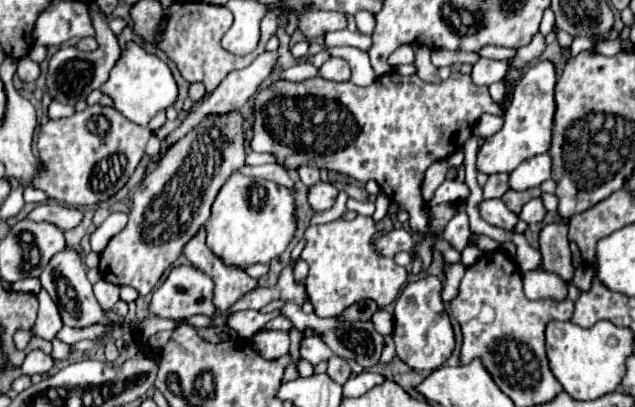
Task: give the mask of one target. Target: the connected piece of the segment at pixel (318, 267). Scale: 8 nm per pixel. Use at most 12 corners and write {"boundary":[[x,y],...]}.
{"boundary":[[385,217],[309,225],[301,259],[319,317],[393,303],[405,267],[377,257]]}

